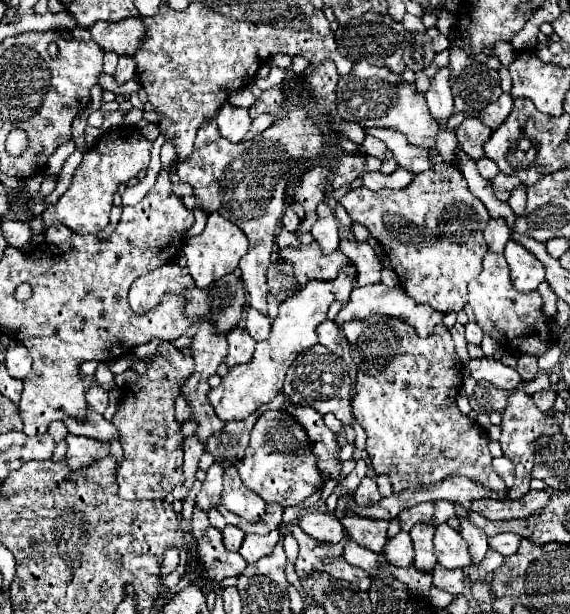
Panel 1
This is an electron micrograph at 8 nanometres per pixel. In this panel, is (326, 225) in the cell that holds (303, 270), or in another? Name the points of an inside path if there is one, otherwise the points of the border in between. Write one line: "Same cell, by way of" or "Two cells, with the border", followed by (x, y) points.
Two cells, with the border (315, 240), (318, 242), (318, 245), (320, 245), (322, 253), (325, 253), (326, 255), (332, 254), (334, 251), (336, 251), (336, 249), (339, 248)

